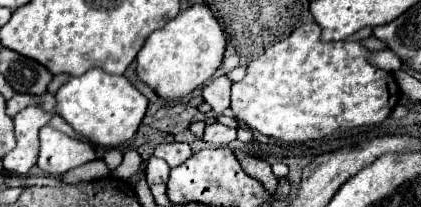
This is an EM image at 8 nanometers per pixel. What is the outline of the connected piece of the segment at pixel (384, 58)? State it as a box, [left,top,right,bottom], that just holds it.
[371,50,401,72]

